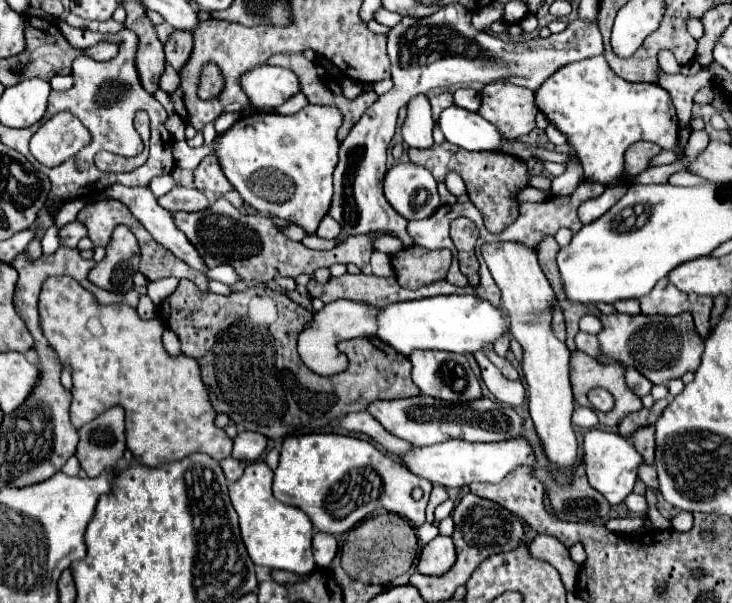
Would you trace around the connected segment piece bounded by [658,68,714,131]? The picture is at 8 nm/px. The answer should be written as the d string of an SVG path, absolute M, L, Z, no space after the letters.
M702 68L696 76L684 76L684 74L666 74L664 70L658 70L658 84L670 92L679 125L692 131L690 124L692 116L692 98L702 86L710 86L714 76L708 72L708 68Z

